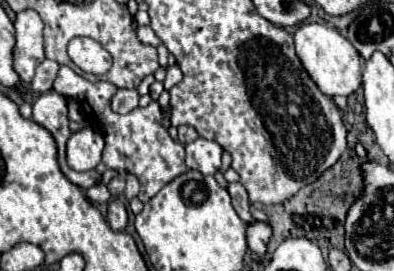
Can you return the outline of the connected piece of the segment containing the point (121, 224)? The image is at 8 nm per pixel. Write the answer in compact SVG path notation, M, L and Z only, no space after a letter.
M111 200L109 208L107 208L107 222L115 232L123 232L127 228L129 216L127 216L127 208L121 200Z

